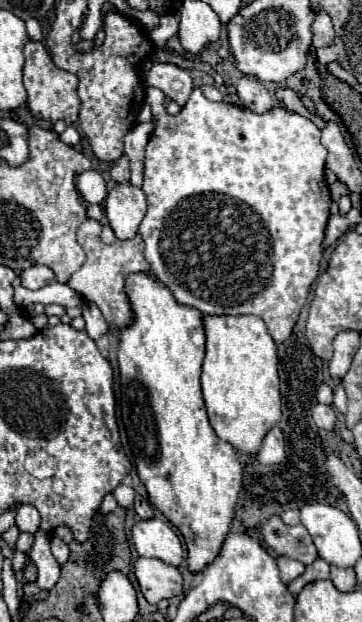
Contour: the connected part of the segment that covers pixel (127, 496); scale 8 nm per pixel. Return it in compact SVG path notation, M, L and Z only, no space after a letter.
M120 484L112 494L114 494L116 502L118 502L122 508L132 508L132 504L134 504L134 494L136 494L136 492L134 492L130 486Z

